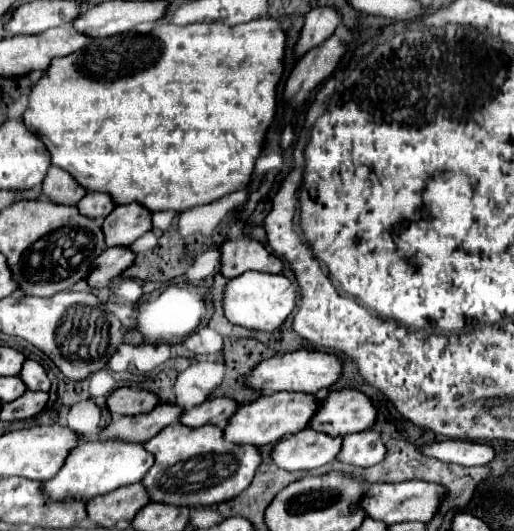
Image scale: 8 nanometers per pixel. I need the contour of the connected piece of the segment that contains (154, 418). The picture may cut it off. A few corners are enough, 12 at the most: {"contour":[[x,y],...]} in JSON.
{"contour":[[158,403],[142,417],[116,417],[100,439],[144,443],[184,413]]}

